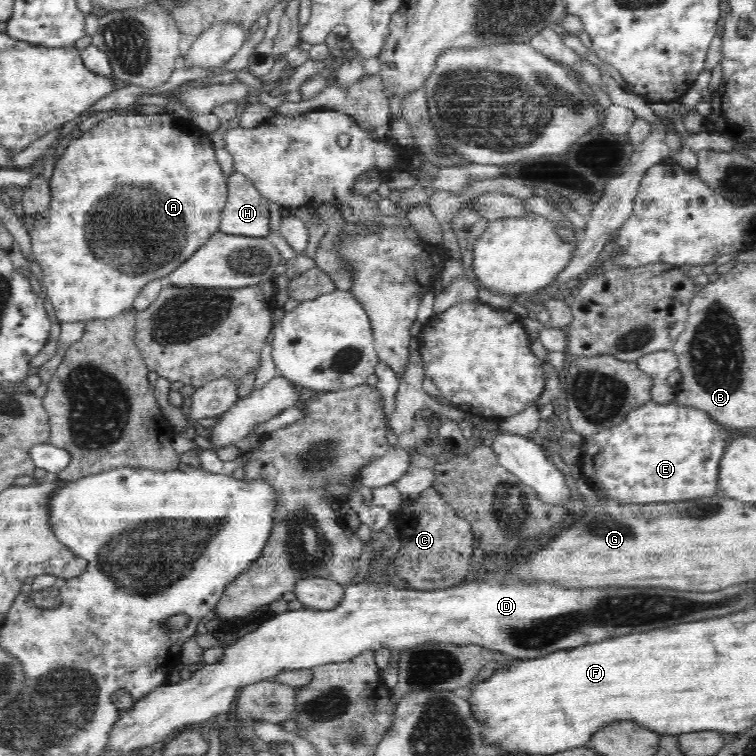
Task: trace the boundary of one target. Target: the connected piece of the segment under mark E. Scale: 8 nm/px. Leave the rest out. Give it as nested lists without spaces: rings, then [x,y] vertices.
[[[646,401],[626,414],[619,424],[600,429],[586,438],[586,450],[580,458],[582,478],[598,490],[600,498],[612,498],[618,502],[648,504],[692,500],[716,494],[722,455],[734,433],[730,428],[712,420],[702,409],[682,405],[676,401]]]

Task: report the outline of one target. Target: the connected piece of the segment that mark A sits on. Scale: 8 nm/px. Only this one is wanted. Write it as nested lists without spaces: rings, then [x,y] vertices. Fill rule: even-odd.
[[[164,112],[160,115],[146,116],[128,114],[126,116],[114,116],[108,120],[102,120],[94,128],[83,133],[76,133],[68,143],[60,159],[55,162],[52,179],[49,182],[51,191],[51,205],[49,209],[41,213],[25,214],[19,212],[23,226],[30,235],[32,247],[32,260],[42,270],[42,284],[46,286],[48,297],[55,314],[60,322],[77,322],[101,320],[116,316],[122,311],[133,306],[137,294],[152,280],[167,277],[170,272],[178,268],[187,257],[192,256],[200,246],[210,240],[219,231],[222,209],[227,205],[227,178],[214,155],[214,145],[210,136],[189,118],[173,118]]]

